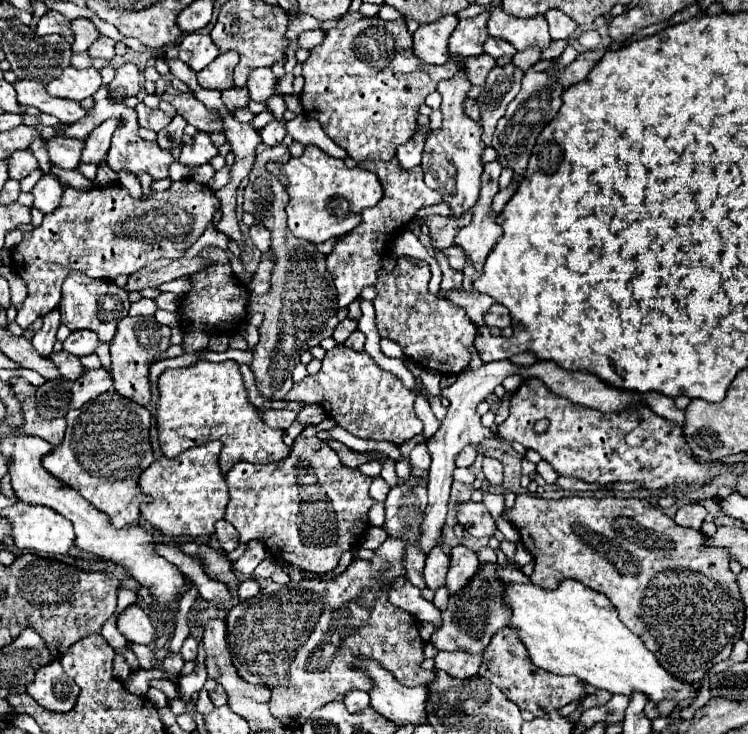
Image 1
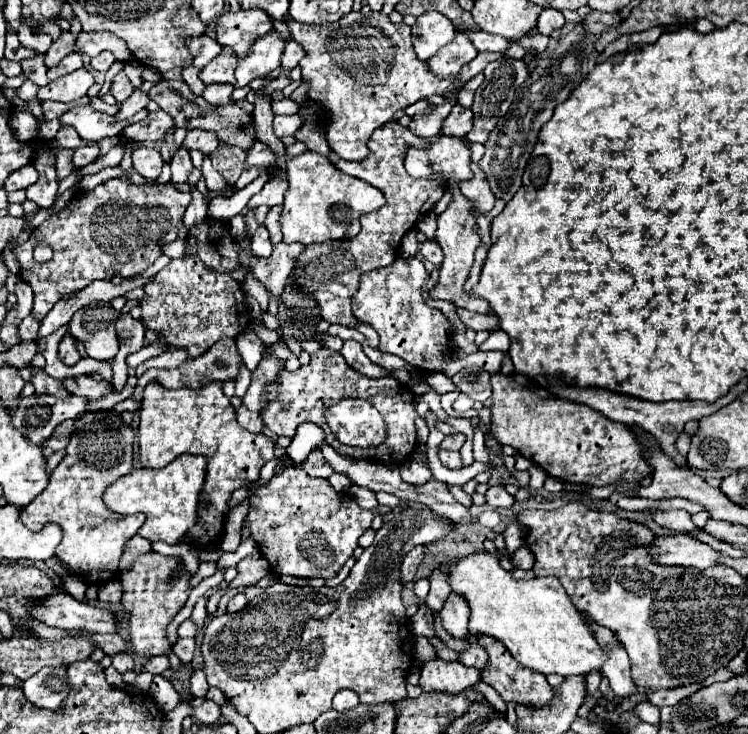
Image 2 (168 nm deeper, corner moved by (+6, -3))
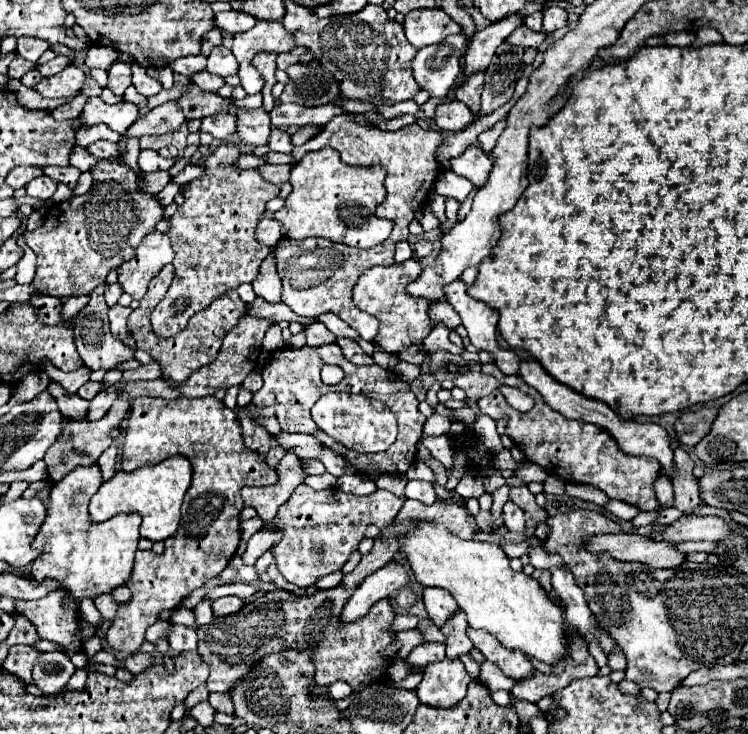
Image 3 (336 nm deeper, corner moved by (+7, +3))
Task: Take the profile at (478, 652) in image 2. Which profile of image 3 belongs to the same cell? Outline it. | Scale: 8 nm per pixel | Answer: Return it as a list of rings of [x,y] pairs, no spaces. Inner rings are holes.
[[[491,661],[481,663],[481,683],[491,691],[499,691],[499,689],[511,691],[515,685],[515,681],[509,679],[507,675],[503,675]]]

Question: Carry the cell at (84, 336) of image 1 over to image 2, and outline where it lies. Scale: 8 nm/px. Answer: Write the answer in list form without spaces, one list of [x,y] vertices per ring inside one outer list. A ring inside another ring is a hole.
[[[66,335],[66,337],[60,341],[60,349],[58,349],[58,353],[60,353],[60,359],[62,359],[64,365],[74,365],[74,363],[80,361],[78,343],[76,343],[76,339],[70,337],[70,335]]]

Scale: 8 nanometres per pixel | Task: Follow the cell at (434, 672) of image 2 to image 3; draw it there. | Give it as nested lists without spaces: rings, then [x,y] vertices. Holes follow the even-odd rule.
[[[443,659],[429,663],[423,673],[423,681],[417,687],[417,697],[423,705],[449,709],[465,697],[469,683],[471,677],[461,661]]]

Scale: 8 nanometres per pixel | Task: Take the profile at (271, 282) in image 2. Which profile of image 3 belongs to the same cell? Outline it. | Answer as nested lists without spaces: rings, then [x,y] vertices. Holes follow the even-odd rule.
[[[271,253],[261,263],[259,275],[253,281],[253,291],[257,297],[261,297],[269,303],[281,303],[281,279],[279,279],[277,267],[275,267],[275,253]]]

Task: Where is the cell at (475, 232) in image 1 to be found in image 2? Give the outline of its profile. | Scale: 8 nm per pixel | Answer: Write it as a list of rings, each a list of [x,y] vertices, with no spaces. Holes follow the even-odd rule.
[[[472,163],[472,171],[474,171],[474,177],[470,181],[464,181],[460,185],[460,189],[462,189],[462,193],[466,193],[468,199],[472,199],[472,203],[478,209],[478,215],[486,215],[488,211],[492,211],[496,197],[490,189],[490,185],[486,181],[486,175],[482,173],[480,165]]]

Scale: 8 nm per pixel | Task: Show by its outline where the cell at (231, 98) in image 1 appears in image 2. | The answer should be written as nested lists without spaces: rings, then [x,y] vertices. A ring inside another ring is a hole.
[[[208,85],[202,97],[214,107],[228,105],[232,103],[232,91],[234,91],[234,85]]]

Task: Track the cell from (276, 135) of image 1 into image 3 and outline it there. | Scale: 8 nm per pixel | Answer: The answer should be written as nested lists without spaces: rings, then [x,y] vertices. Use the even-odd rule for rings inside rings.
[[[277,103],[275,109],[271,111],[271,123],[273,127],[289,127],[289,125],[319,125],[323,127],[329,123],[329,119],[345,113],[341,105],[327,103],[321,107],[303,107],[303,105],[293,105],[293,103]]]

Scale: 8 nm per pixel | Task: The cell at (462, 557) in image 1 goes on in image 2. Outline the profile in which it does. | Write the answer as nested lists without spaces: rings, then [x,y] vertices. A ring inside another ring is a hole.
[[[452,591],[440,613],[444,629],[452,637],[464,639],[468,635],[468,615],[470,615],[470,607],[466,605],[466,601],[462,601],[462,597],[458,597],[458,593]]]

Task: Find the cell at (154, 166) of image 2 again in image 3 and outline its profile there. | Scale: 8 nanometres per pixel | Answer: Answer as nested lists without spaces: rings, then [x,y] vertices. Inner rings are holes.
[[[141,149],[139,155],[139,167],[143,173],[153,173],[153,171],[169,171],[173,165],[177,163],[177,159],[163,159],[157,151],[151,149]]]

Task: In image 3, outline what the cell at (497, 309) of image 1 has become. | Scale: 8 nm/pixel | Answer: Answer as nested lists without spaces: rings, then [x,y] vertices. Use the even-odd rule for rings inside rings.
[[[447,301],[431,303],[431,307],[429,307],[429,319],[431,319],[431,327],[435,327],[441,321],[447,329],[457,329],[457,325],[461,323],[459,315],[455,313],[455,309]]]

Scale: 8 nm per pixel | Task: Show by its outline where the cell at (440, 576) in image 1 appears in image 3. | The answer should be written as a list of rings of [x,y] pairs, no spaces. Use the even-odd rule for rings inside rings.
[[[427,587],[423,591],[423,603],[425,603],[425,609],[429,613],[429,619],[439,629],[449,621],[449,617],[453,617],[459,611],[457,601],[453,599],[453,595],[449,595],[449,591],[433,589],[433,587]]]

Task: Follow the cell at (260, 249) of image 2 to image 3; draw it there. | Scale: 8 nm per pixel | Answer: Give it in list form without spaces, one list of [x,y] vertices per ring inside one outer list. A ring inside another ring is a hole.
[[[263,217],[259,221],[259,227],[257,227],[257,239],[269,247],[275,247],[275,243],[281,239],[281,221],[277,219],[269,219],[269,217]]]

